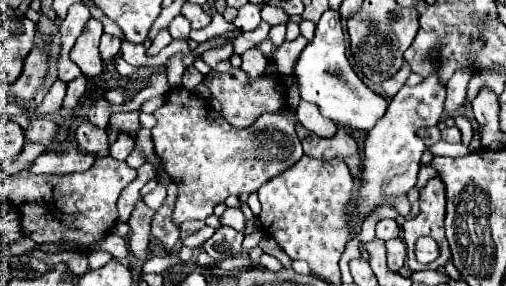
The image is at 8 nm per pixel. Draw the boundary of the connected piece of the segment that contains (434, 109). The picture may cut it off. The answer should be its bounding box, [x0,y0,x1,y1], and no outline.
[355,77,445,217]

